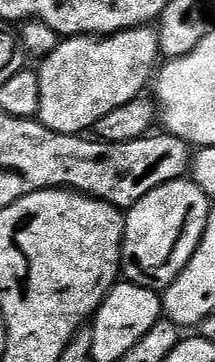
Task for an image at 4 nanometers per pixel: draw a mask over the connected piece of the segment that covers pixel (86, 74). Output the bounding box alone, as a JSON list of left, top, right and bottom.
[37,27,160,136]

